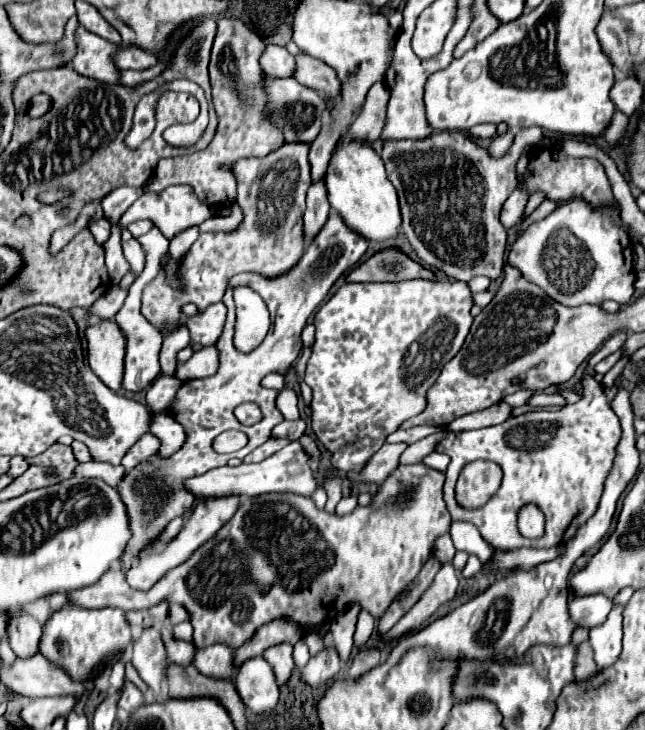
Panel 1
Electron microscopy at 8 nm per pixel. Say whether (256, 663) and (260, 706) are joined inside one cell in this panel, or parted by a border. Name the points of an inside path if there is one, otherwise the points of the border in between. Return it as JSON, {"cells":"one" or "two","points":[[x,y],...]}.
{"cells":"one","points":[[264,685]]}

